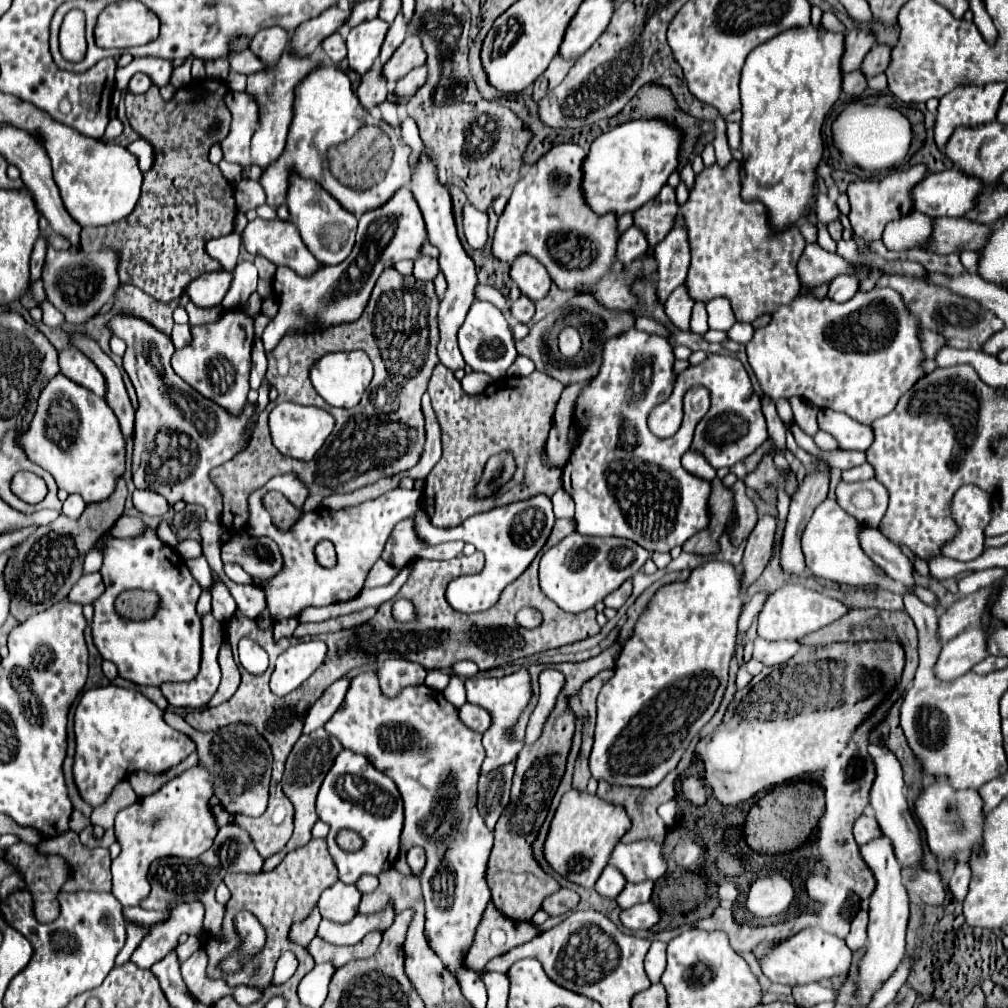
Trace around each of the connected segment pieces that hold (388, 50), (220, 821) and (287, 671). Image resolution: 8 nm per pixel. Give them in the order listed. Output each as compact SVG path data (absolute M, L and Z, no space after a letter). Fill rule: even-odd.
M399 13L395 17L395 21L391 23L387 35L385 35L385 41L383 41L383 47L381 47L381 55L379 55L379 63L383 65L391 55L393 51L401 45L401 41L405 39L405 31L407 31L407 21L403 17L403 13Z
M213 805L213 807L211 807L211 813L213 813L213 817L215 817L215 825L217 825L217 827L223 827L223 825L227 825L227 823L233 821L233 817L231 817L221 805Z
M319 639L303 641L289 647L277 659L277 665L269 683L271 691L281 697L297 689L323 663L325 653L327 653L327 645Z

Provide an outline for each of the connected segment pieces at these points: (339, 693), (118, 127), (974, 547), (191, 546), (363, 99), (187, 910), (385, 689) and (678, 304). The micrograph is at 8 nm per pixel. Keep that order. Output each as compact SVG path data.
M343 677L343 679L335 681L333 685L329 685L329 689L325 689L325 693L311 705L311 709L305 717L303 735L309 735L311 731L323 727L333 717L333 713L337 711L337 707L341 705L341 701L345 697L347 687L349 687L349 679Z
M111 119L111 123L109 123L107 131L103 133L103 137L99 137L99 141L101 141L101 143L107 143L107 141L111 141L111 139L119 137L119 135L121 135L121 131L123 131L123 123L121 123L119 119Z
M975 485L961 487L951 503L949 513L957 523L957 537L943 545L941 553L957 561L971 561L983 551L983 531L991 521L991 495Z
M185 539L183 543L177 545L177 551L183 559L189 559L189 557L197 557L201 555L201 543L199 541L193 541L193 539Z
M375 65L369 73L365 73L359 89L357 89L357 97L359 103L363 105L363 109L371 111L377 105L381 105L387 99L387 83L381 77L381 67Z
M197 901L179 905L177 909L169 911L169 917L165 921L149 925L147 935L133 951L131 961L141 969L149 969L153 963L165 957L165 953L177 947L177 937L181 933L195 935L201 929L203 929L203 907Z
M387 659L383 667L377 671L379 675L379 689L387 697L397 697L409 685L421 685L427 671L411 661L405 659Z
M677 287L677 289L669 295L669 299L665 301L665 313L667 313L667 317L671 319L671 323L673 323L673 319L675 319L675 327L677 327L677 329L689 331L689 319L691 319L693 303L695 303L695 301L687 295L687 289L685 289L685 287Z

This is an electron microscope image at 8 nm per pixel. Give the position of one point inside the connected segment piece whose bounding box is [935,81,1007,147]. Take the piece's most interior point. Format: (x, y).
(968, 105)

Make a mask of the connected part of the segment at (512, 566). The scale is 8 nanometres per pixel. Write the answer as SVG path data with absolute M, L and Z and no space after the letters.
M537 495L527 501L511 503L505 507L495 507L487 513L477 513L467 517L463 523L447 529L439 529L429 523L429 517L421 511L417 511L413 517L415 533L421 537L419 541L425 545L439 545L445 541L461 539L465 543L473 543L479 551L485 555L485 567L479 575L473 577L459 577L455 583L449 583L447 587L447 601L451 603L453 609L465 611L465 613L475 613L475 611L485 611L491 605L497 603L499 593L513 583L535 559L535 555L541 551L545 545L551 527L555 523L553 509L551 509L551 499L545 495Z

